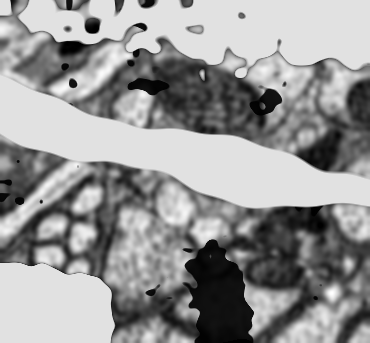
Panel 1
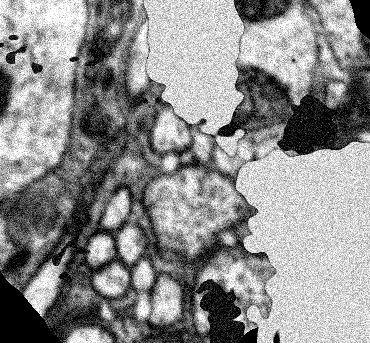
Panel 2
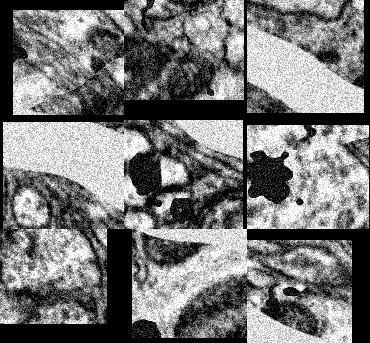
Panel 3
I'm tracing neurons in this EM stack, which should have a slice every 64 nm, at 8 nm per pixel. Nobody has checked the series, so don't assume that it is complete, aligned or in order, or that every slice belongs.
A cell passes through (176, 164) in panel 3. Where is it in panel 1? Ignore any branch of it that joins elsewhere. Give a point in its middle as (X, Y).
(52, 228)

